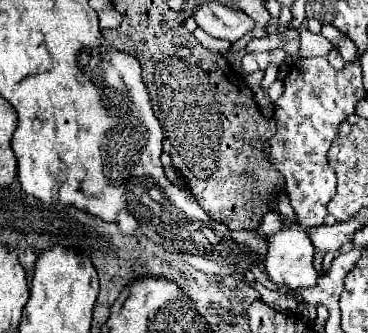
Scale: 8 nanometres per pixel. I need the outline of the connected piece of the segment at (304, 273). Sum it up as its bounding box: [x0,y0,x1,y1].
[266,218,318,288]

